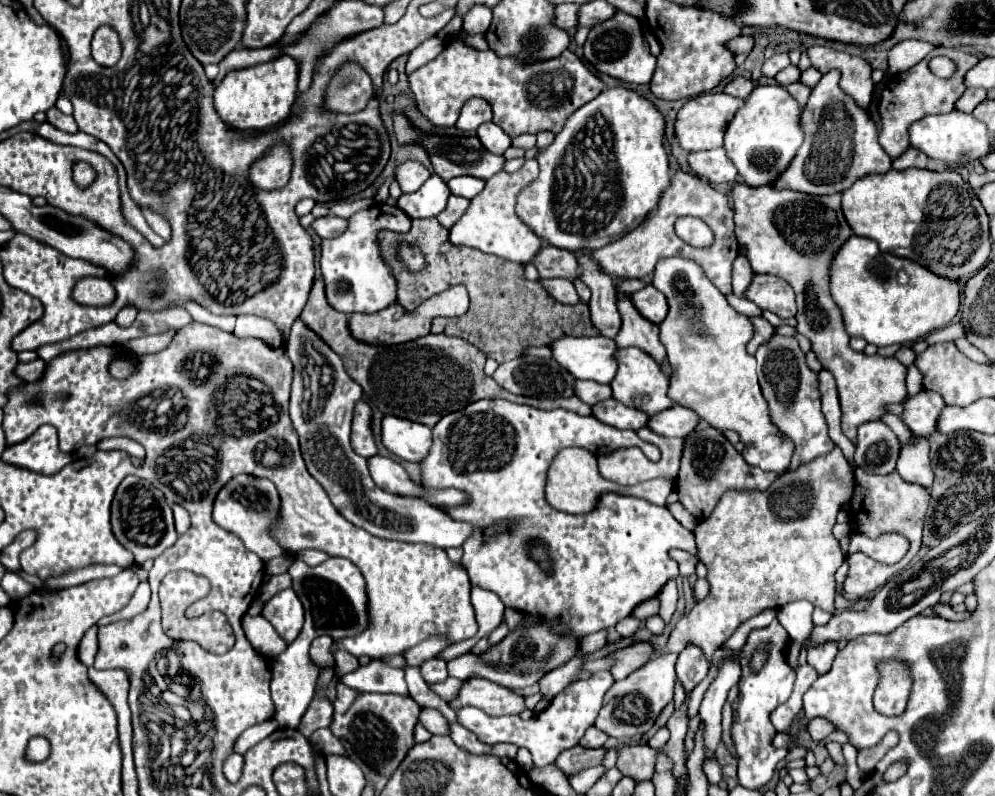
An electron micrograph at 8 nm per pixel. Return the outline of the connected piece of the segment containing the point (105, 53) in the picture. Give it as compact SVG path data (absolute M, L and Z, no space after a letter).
M100 26L94 32L92 56L100 66L114 66L120 60L122 48L120 48L120 38L116 30L112 30L110 26Z

